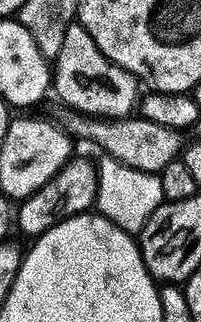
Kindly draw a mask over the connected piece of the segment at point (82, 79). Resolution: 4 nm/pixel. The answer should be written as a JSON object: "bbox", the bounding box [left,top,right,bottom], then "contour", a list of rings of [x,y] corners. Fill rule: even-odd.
{"bbox":[54,22,142,120],"contour":[[[78,22],[66,30],[66,42],[62,54],[54,61],[54,96],[65,105],[65,109],[81,112],[97,120],[126,120],[137,111],[142,99],[141,85],[136,77],[119,68],[90,38],[88,31]]]}

